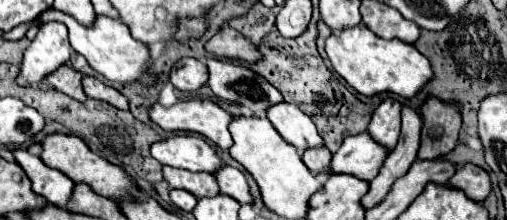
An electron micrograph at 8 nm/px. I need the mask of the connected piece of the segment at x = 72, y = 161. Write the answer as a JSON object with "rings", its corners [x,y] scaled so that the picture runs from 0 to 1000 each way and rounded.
{"rings":[[[101,605],[85,632],[81,650],[85,686],[81,686],[81,732],[93,750],[93,759],[105,759],[112,777],[120,777],[124,795],[132,795],[140,823],[148,832],[172,832],[191,886],[203,886],[203,895],[215,895],[223,914],[231,905],[258,905],[258,886],[250,886],[247,850],[258,841],[258,823],[250,814],[250,786],[231,759],[231,750],[219,750],[215,732],[207,732],[203,714],[187,705],[164,632],[156,632],[152,614],[124,614],[124,605]]]}

